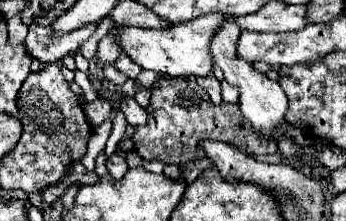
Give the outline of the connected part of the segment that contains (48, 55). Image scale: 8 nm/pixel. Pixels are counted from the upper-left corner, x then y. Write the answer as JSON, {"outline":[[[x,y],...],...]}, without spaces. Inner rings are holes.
{"outline":[[[86,23],[86,27],[78,27],[66,35],[54,37],[52,27],[30,25],[26,37],[26,53],[40,63],[56,63],[64,55],[74,53],[96,29],[96,23]]]}

